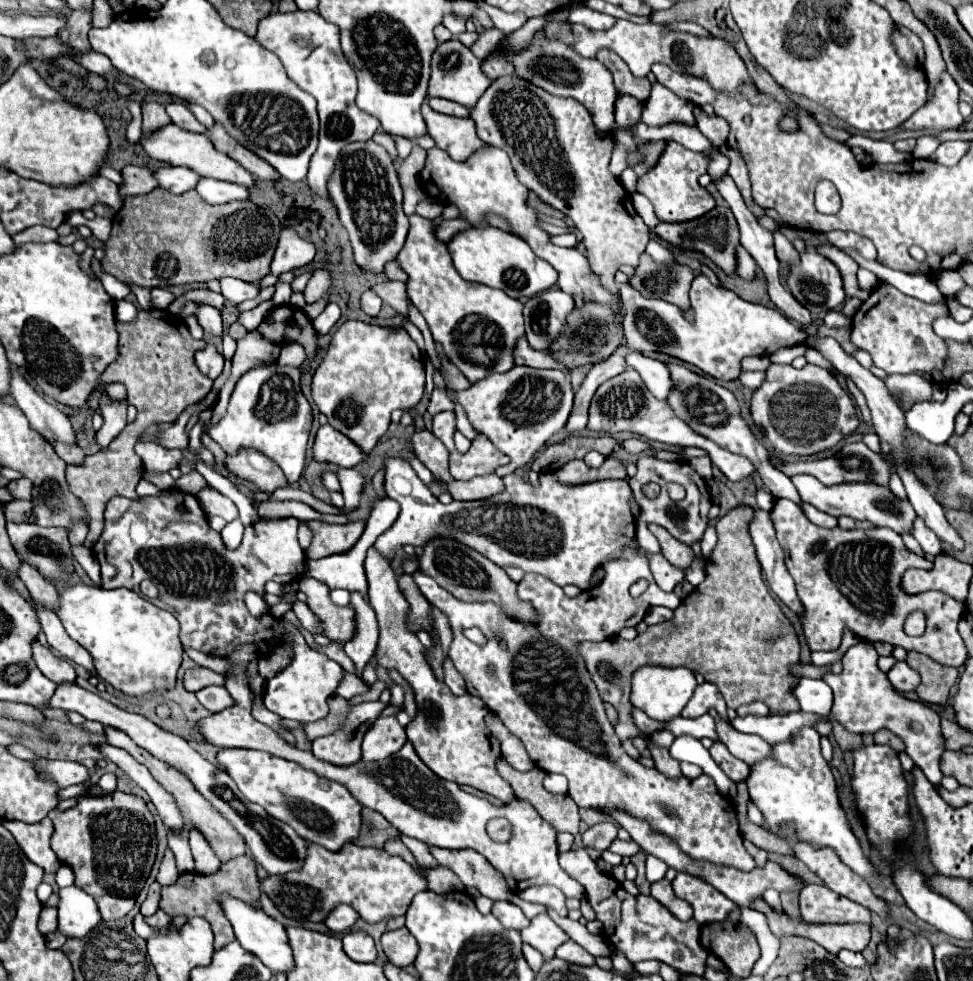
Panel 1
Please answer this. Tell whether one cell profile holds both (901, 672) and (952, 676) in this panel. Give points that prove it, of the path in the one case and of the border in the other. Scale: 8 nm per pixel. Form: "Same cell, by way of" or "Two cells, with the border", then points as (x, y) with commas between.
Two cells, with the border (905, 661), (910, 668), (918, 671), (918, 674), (921, 676), (921, 682), (916, 686), (913, 694)

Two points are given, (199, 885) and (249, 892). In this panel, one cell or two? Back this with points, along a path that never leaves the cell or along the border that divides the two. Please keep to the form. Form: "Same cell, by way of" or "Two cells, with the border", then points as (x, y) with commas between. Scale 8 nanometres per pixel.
Same cell, by way of (226, 881)

